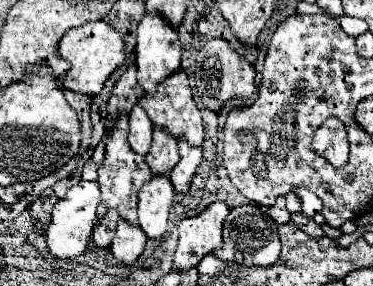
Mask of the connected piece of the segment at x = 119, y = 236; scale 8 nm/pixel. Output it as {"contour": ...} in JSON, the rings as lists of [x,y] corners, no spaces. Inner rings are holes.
{"contour":[[[119,221],[115,239],[111,243],[111,253],[117,261],[131,265],[145,251],[145,243],[147,243],[147,237],[143,235],[143,231],[139,231],[139,227],[131,227],[129,223]]]}

